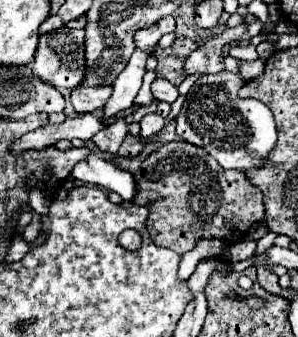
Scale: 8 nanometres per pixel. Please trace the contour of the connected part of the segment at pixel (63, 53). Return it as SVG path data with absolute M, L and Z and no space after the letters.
M61 27L51 33L39 37L39 47L35 53L35 61L31 65L33 75L41 81L57 87L59 91L73 91L85 81L87 65L85 65L85 29L69 29Z

